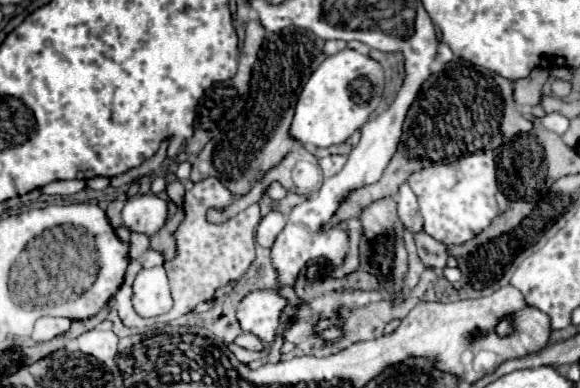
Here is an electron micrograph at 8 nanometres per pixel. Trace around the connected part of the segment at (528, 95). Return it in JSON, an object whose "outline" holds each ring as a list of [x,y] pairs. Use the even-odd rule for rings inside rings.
{"outline":[[[537,67],[527,77],[517,79],[513,83],[515,85],[515,101],[519,105],[537,105],[541,99],[543,83],[547,81],[547,77],[549,77],[549,71]]]}

